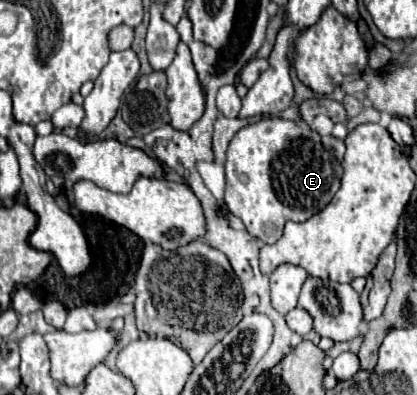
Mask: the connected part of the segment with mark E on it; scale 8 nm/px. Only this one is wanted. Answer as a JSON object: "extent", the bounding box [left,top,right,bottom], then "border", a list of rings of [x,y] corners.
{"extent":[226,117,346,243],"border":[[[270,117],[270,119],[260,119],[258,123],[252,123],[244,129],[240,129],[234,139],[230,141],[228,145],[228,151],[226,151],[226,205],[228,205],[228,211],[236,217],[240,217],[248,229],[248,233],[256,239],[260,239],[262,243],[276,243],[280,237],[282,237],[282,229],[286,225],[286,221],[306,221],[310,219],[312,215],[316,215],[318,211],[322,211],[330,199],[334,197],[334,193],[338,191],[340,187],[340,179],[342,179],[342,157],[344,157],[344,151],[346,151],[346,145],[344,141],[336,139],[336,137],[326,137],[322,139],[322,135],[318,135],[316,131],[312,131],[308,125],[304,123],[296,123],[296,121],[286,121],[286,119],[276,119],[276,117]]]}

